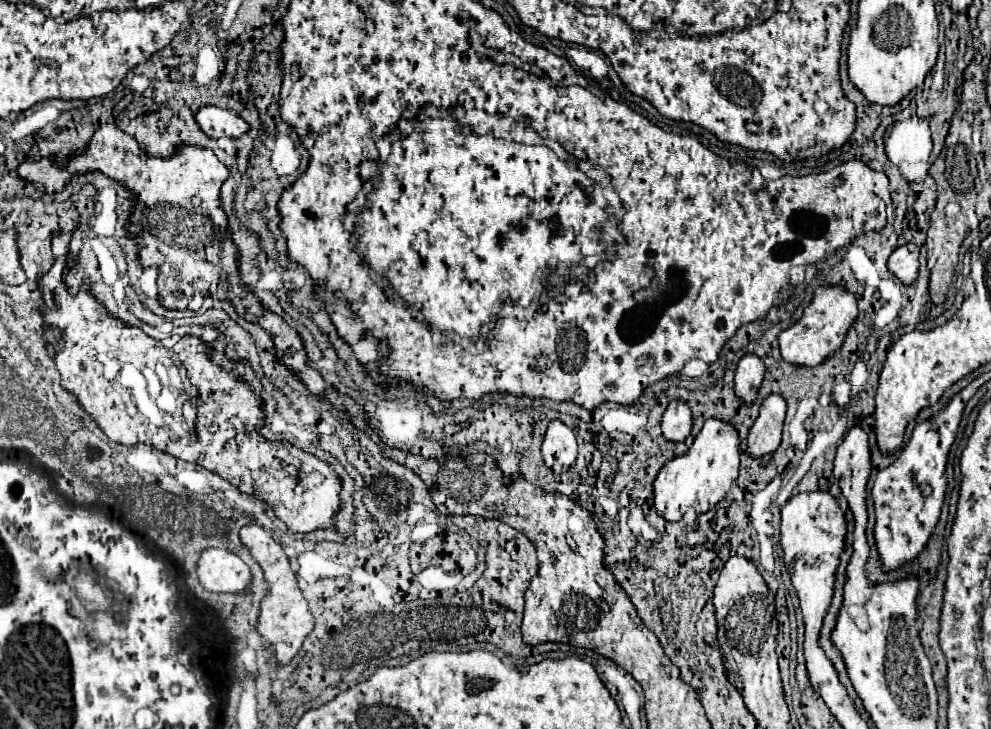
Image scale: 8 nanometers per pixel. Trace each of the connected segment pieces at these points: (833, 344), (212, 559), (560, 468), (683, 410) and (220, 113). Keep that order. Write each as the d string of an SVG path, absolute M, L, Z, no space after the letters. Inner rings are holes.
M822 284L814 292L814 298L812 298L810 306L806 306L802 318L798 322L794 322L790 328L780 332L778 342L780 342L782 358L790 364L818 366L820 362L824 362L826 356L834 354L842 346L844 336L846 336L848 328L852 326L852 322L856 320L856 316L858 316L858 300L846 286Z
M208 548L198 562L200 584L210 592L246 594L252 584L252 572L236 554L220 548Z
M552 420L546 428L546 436L542 442L542 458L546 466L560 474L574 464L576 456L578 444L572 428L568 428L562 420Z
M674 400L668 404L662 416L662 434L670 442L682 442L692 430L692 410L686 402Z
M204 106L196 112L196 122L200 128L214 140L218 138L240 138L248 134L250 126L246 120L242 120L238 114L216 108L216 106Z

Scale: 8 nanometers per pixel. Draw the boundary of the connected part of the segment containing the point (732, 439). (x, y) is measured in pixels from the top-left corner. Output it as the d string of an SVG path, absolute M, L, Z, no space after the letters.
M708 418L700 434L688 448L688 452L672 458L658 472L654 482L654 504L658 514L670 522L676 522L684 516L686 508L694 508L698 514L714 508L738 478L740 466L738 446L740 440L736 426L732 426L730 422L722 422L718 418Z

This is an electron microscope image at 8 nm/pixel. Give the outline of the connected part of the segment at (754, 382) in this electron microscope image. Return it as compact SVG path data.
M744 354L736 368L734 392L744 402L754 402L764 378L764 362L756 354Z

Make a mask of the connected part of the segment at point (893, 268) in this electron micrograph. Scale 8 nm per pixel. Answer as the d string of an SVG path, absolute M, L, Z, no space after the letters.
M904 244L892 252L888 258L888 270L902 282L912 284L918 276L918 246Z

